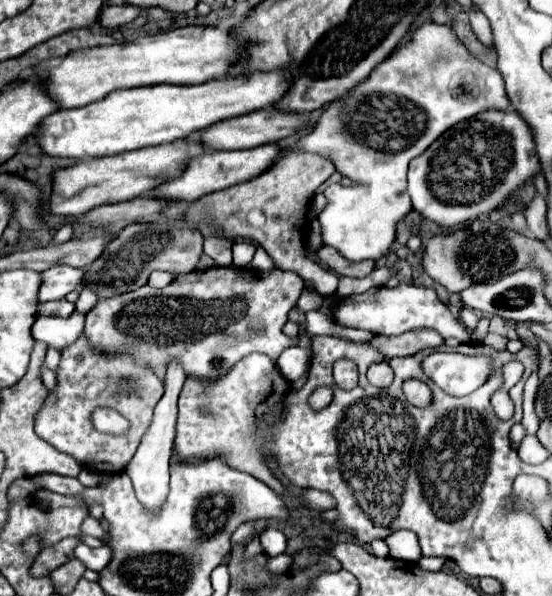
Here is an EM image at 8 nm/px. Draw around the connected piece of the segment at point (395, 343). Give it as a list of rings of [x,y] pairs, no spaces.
[[[415,329],[403,333],[401,337],[373,337],[369,343],[385,359],[393,359],[393,357],[409,357],[423,349],[439,347],[443,343],[443,337],[439,333],[433,333],[431,329]]]

